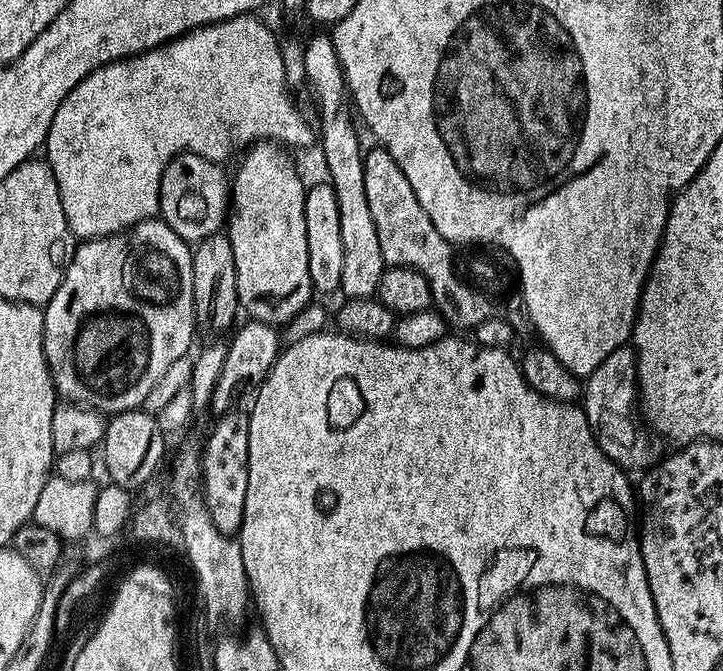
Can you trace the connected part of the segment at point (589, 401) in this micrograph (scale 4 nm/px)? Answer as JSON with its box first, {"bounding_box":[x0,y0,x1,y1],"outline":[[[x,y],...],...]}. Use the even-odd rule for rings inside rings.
{"bounding_box":[580,347,660,472],"outline":[[[631,347],[614,350],[613,354],[584,378],[580,404],[587,416],[588,429],[594,434],[599,449],[615,464],[625,470],[640,472],[659,459],[660,454],[650,447],[649,442],[638,438],[635,424],[627,422],[627,417],[632,412],[635,413],[638,404],[636,356]]]}

